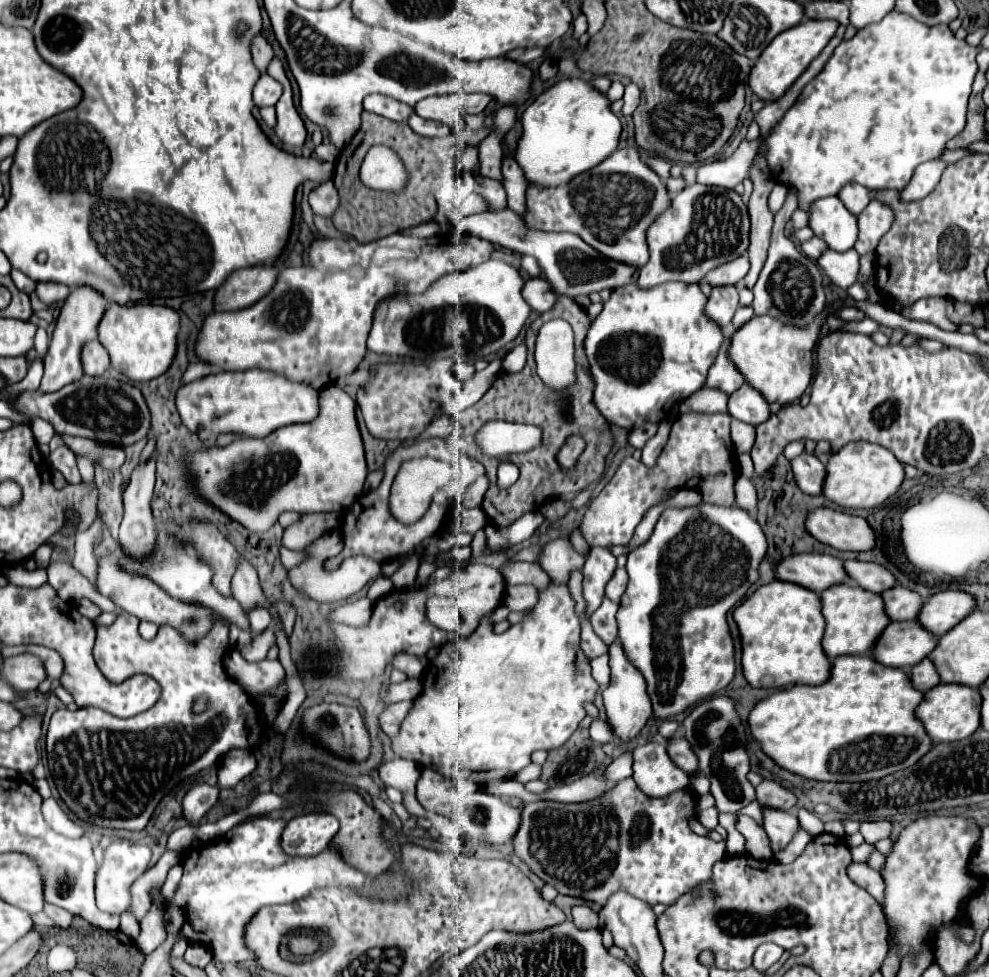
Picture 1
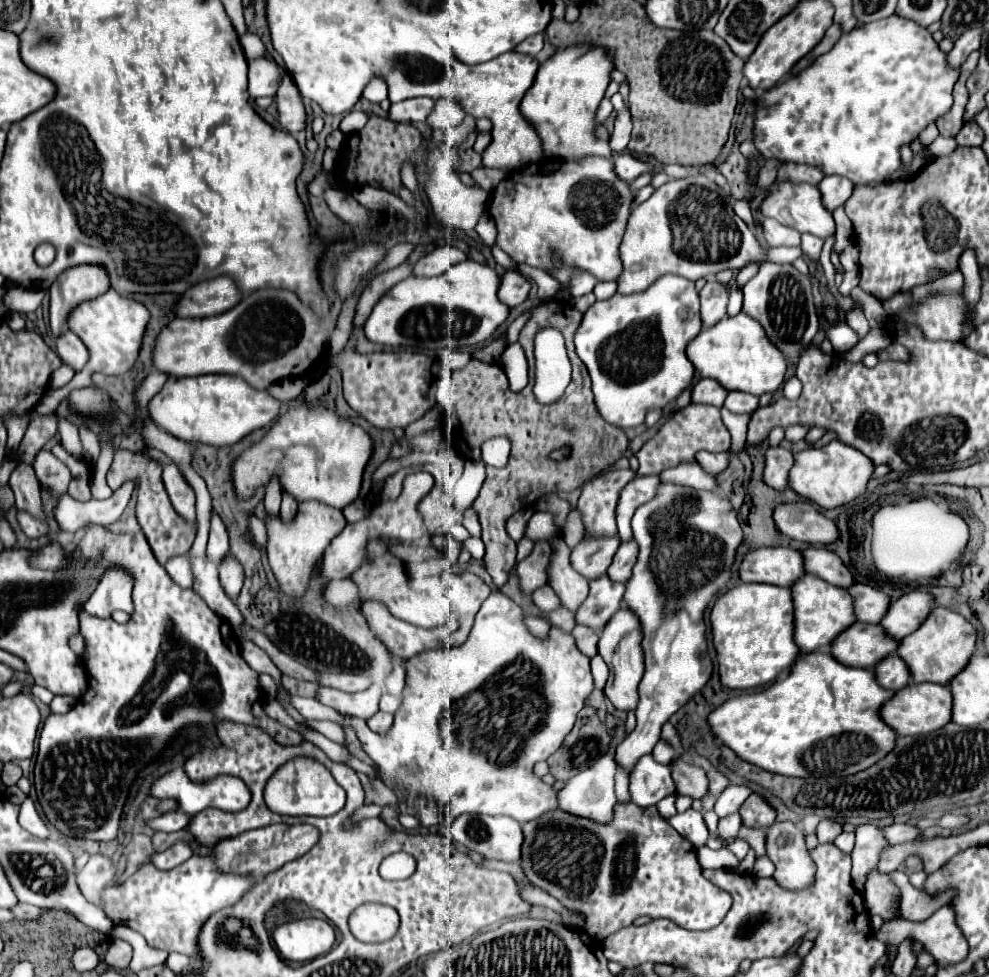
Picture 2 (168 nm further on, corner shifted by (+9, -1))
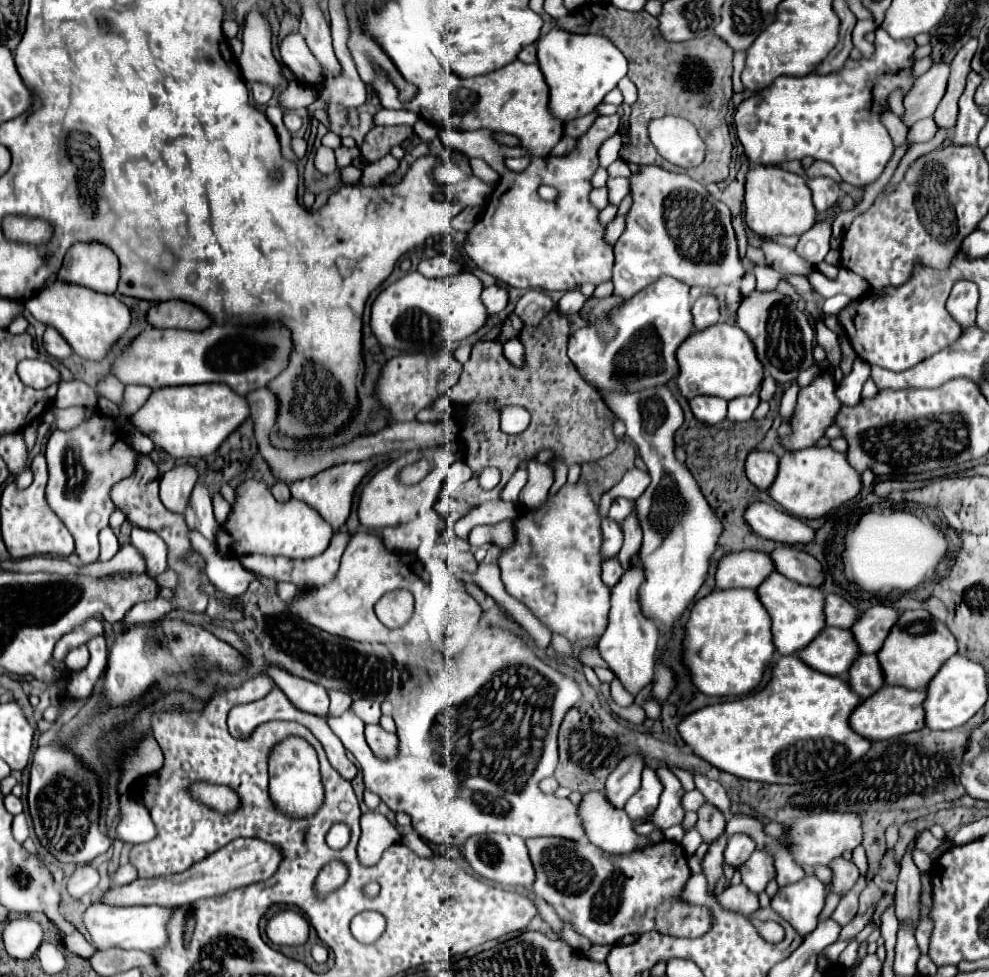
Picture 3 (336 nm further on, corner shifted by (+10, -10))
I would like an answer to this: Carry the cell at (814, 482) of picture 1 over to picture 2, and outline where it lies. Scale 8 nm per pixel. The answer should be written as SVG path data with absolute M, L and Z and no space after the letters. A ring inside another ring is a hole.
M769 448L765 454L767 466L765 466L765 474L763 480L767 486L777 488L777 490L787 490L789 488L789 472L795 464L793 452L789 452L787 448Z

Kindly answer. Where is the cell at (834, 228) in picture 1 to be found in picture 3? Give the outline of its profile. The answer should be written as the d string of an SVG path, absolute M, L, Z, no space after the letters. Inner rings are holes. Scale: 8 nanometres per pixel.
M776 165L750 167L746 173L746 197L744 197L744 221L748 229L758 235L802 235L814 225L816 209L812 205L812 193L806 187L806 179L784 171Z

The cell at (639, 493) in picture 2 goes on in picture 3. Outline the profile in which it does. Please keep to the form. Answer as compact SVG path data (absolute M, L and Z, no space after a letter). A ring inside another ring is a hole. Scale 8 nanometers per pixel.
M616 497L610 505L610 511L608 511L608 517L614 519L614 521L624 521L624 517L628 517L628 513L634 509L634 501L630 499L624 499L624 497Z

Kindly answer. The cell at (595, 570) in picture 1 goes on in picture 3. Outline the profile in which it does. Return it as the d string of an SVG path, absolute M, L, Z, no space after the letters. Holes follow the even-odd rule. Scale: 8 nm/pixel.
M604 519L602 521L602 533L604 533L604 545L602 545L602 555L604 557L614 557L622 549L622 525L614 519Z

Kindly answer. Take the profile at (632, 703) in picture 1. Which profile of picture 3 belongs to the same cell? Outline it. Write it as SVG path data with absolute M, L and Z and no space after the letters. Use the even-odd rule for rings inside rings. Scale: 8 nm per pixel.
M636 557L630 569L626 569L622 579L616 583L616 587L612 587L610 621L598 645L602 659L608 663L612 673L622 681L622 685L632 695L636 695L654 677L654 653L660 637L656 623L642 613L642 607L638 603L638 589L642 583L644 583L644 567L638 563L638 557Z

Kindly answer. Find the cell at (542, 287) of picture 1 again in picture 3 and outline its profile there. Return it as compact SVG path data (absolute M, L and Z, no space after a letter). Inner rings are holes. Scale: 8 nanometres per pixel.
M496 283L496 285L484 287L480 299L482 299L486 311L488 311L490 315L494 315L494 313L500 313L500 311L506 307L506 303L508 303L508 291L506 291L504 285Z

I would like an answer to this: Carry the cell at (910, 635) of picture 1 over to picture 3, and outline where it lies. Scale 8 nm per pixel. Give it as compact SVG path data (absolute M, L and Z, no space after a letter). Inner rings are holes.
M826 627L796 655L820 673L844 677L844 669L852 665L852 657L858 657L860 653L856 653L856 641L852 641L852 633L848 633L848 629Z

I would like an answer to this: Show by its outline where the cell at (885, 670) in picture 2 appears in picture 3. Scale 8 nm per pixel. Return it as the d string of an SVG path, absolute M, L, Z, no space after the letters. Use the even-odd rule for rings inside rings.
M858 655L848 669L848 685L860 697L866 699L874 693L874 689L884 687L884 679L880 679L880 663L876 655Z

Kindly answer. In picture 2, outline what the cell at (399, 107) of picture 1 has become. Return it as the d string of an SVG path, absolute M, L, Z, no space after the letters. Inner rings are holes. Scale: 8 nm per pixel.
M381 78L371 80L369 86L363 92L363 98L367 98L373 104L381 104L383 100L387 100L387 86L385 86L385 82Z

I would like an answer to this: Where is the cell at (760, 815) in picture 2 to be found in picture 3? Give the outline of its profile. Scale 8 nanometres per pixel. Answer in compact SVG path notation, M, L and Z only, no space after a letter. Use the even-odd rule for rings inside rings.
M732 835L724 849L724 863L738 869L756 849L756 843L746 835Z

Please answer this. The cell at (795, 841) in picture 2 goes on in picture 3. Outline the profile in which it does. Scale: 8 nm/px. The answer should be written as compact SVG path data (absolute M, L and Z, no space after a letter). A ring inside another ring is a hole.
M804 877L796 885L778 889L772 899L772 909L786 919L802 939L818 925L818 915L824 907L824 885L816 877Z

